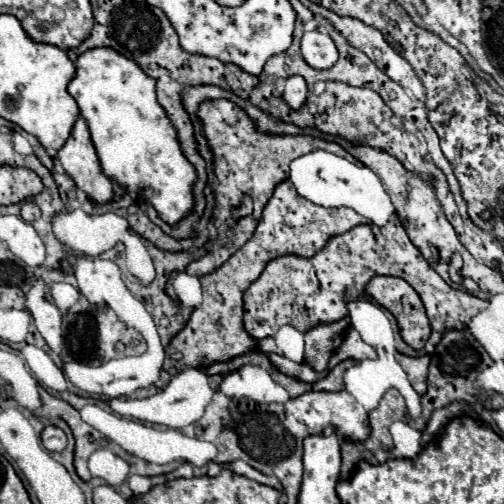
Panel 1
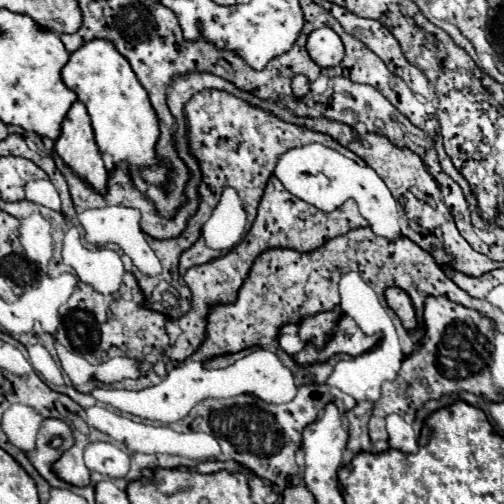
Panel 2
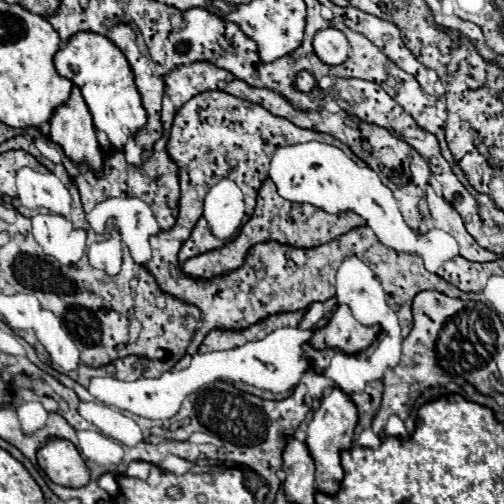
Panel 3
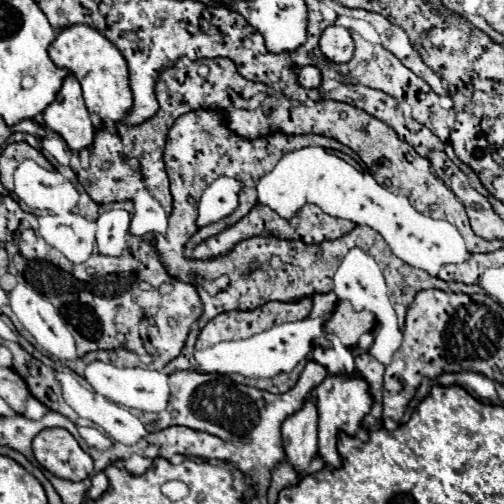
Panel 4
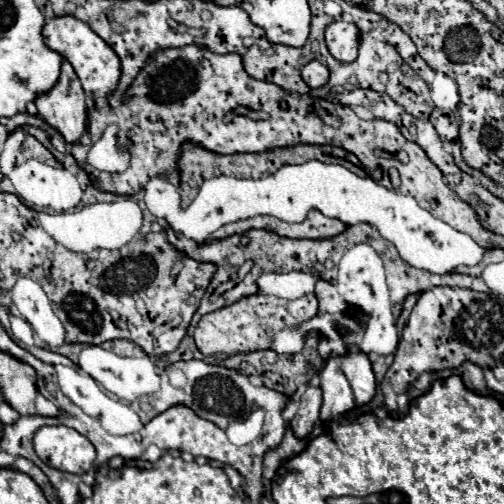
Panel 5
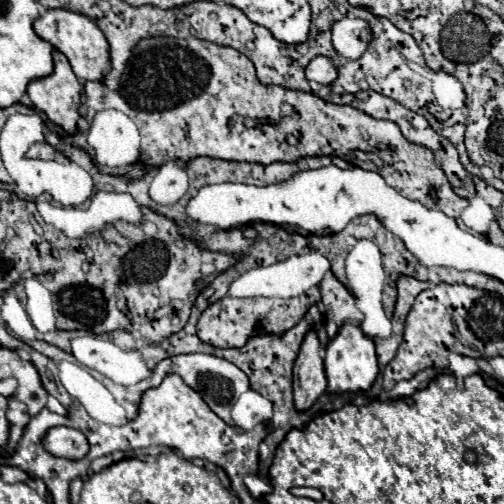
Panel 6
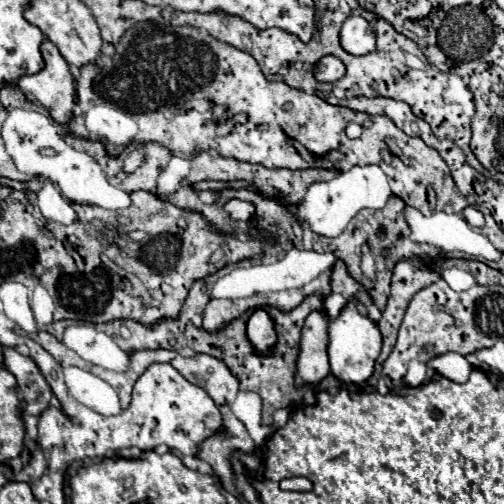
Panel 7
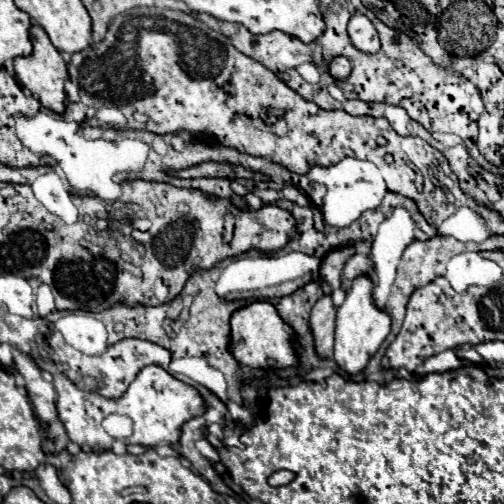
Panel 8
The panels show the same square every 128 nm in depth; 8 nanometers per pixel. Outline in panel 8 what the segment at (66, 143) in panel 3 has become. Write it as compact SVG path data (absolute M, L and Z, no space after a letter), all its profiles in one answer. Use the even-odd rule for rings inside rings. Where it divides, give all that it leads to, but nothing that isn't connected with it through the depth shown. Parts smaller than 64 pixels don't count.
M32 26L32 44L34 44L34 52L28 58L16 58L14 60L14 70L18 74L18 78L22 80L24 88L28 88L44 108L50 108L56 114L64 114L64 100L66 100L66 90L64 90L64 82L68 80L68 68L66 62L62 58L60 52L56 52L56 48L52 48L52 42L48 40L48 34L40 28L40 26Z

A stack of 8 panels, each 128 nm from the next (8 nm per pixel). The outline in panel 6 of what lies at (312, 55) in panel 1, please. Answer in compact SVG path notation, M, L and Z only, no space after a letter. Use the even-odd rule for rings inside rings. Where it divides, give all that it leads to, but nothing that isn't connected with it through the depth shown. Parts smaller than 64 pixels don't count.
M344 16L342 20L336 20L332 26L334 50L348 60L358 60L366 52L370 40L372 30L360 18Z

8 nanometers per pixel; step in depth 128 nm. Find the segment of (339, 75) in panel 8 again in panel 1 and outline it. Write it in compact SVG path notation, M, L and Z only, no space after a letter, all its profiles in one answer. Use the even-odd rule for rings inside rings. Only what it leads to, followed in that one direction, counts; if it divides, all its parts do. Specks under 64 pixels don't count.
M290 76L284 80L282 98L292 110L302 108L306 104L306 96L308 96L308 86L304 84L302 76Z

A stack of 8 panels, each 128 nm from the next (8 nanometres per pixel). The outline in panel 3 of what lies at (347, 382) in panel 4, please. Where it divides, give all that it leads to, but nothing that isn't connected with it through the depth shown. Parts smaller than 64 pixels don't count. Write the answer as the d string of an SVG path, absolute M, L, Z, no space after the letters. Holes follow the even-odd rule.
M332 388L320 402L320 408L314 410L314 416L308 424L308 436L306 436L306 446L308 452L314 460L316 466L316 490L328 496L334 496L340 488L344 470L340 466L340 452L350 448L352 442L352 434L354 434L354 426L358 422L358 412L356 406L352 404L350 396L340 392L340 388Z

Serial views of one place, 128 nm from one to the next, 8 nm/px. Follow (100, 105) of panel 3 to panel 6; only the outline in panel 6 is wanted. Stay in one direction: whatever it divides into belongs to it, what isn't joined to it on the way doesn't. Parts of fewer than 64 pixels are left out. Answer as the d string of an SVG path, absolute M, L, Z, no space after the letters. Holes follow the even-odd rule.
M48 10L42 18L36 20L34 30L40 38L50 42L68 58L74 74L80 80L102 80L110 72L108 42L100 28L92 20L88 20L88 16L80 16L70 10Z

